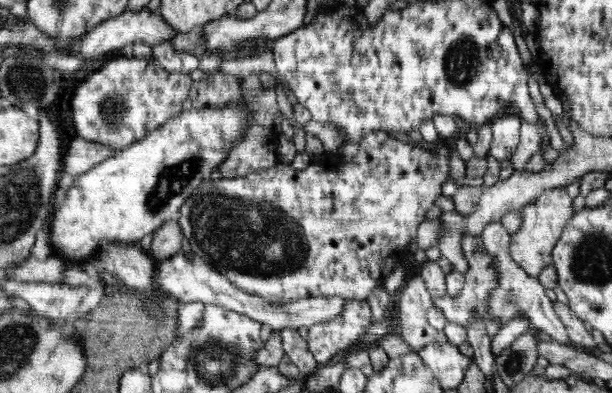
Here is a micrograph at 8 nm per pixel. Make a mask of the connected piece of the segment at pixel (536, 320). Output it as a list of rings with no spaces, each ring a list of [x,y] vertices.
[[[501,220],[489,222],[480,235],[482,241],[484,241],[484,247],[492,255],[492,263],[494,263],[494,267],[498,271],[496,288],[490,292],[490,298],[488,298],[488,313],[490,313],[490,317],[494,321],[504,324],[518,315],[524,315],[537,328],[548,333],[556,343],[562,345],[572,343],[564,323],[562,323],[558,315],[556,315],[556,311],[554,311],[553,302],[546,295],[537,277],[528,276],[528,273],[517,262],[513,261],[509,249],[511,234],[504,228]]]

